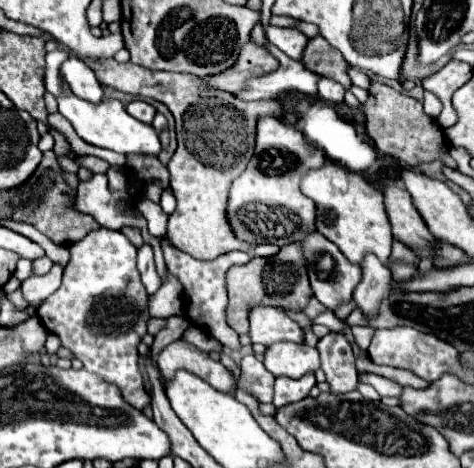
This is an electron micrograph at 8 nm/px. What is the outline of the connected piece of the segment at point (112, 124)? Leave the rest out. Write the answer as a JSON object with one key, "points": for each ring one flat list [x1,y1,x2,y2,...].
{"points":[[54,50,46,56,46,70,44,70,44,86,50,94,54,94,54,98,58,100,58,108,60,108,60,114,64,118,68,118,74,126,74,130,78,132,78,136,92,144,92,146,98,146,98,148,108,148,108,150,114,150,114,152,120,152,120,154,152,154,156,156,160,152,160,140,158,140,158,134,154,130,152,124,144,124,136,118,132,118,126,108,122,106,120,100,116,98,104,98,102,102,98,104,92,104,88,100,82,100,78,96,74,96,72,92,64,92,62,90,62,80,60,80,60,74,58,74,58,68,60,64,66,60,66,52,62,50]]}

